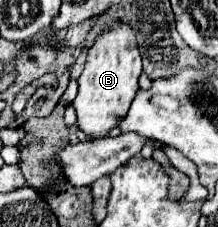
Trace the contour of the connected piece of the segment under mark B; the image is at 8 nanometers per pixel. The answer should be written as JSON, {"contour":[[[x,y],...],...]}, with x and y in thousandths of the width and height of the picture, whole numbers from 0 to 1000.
{"contour":[[[518,93],[472,145],[445,154],[399,216],[399,269],[381,330],[362,339],[362,410],[335,445],[353,480],[353,551],[372,577],[427,604],[482,604],[500,568],[537,551],[537,524],[592,489],[592,463],[638,392],[628,348],[647,330],[647,242],[628,216],[619,145],[573,93]]]}

